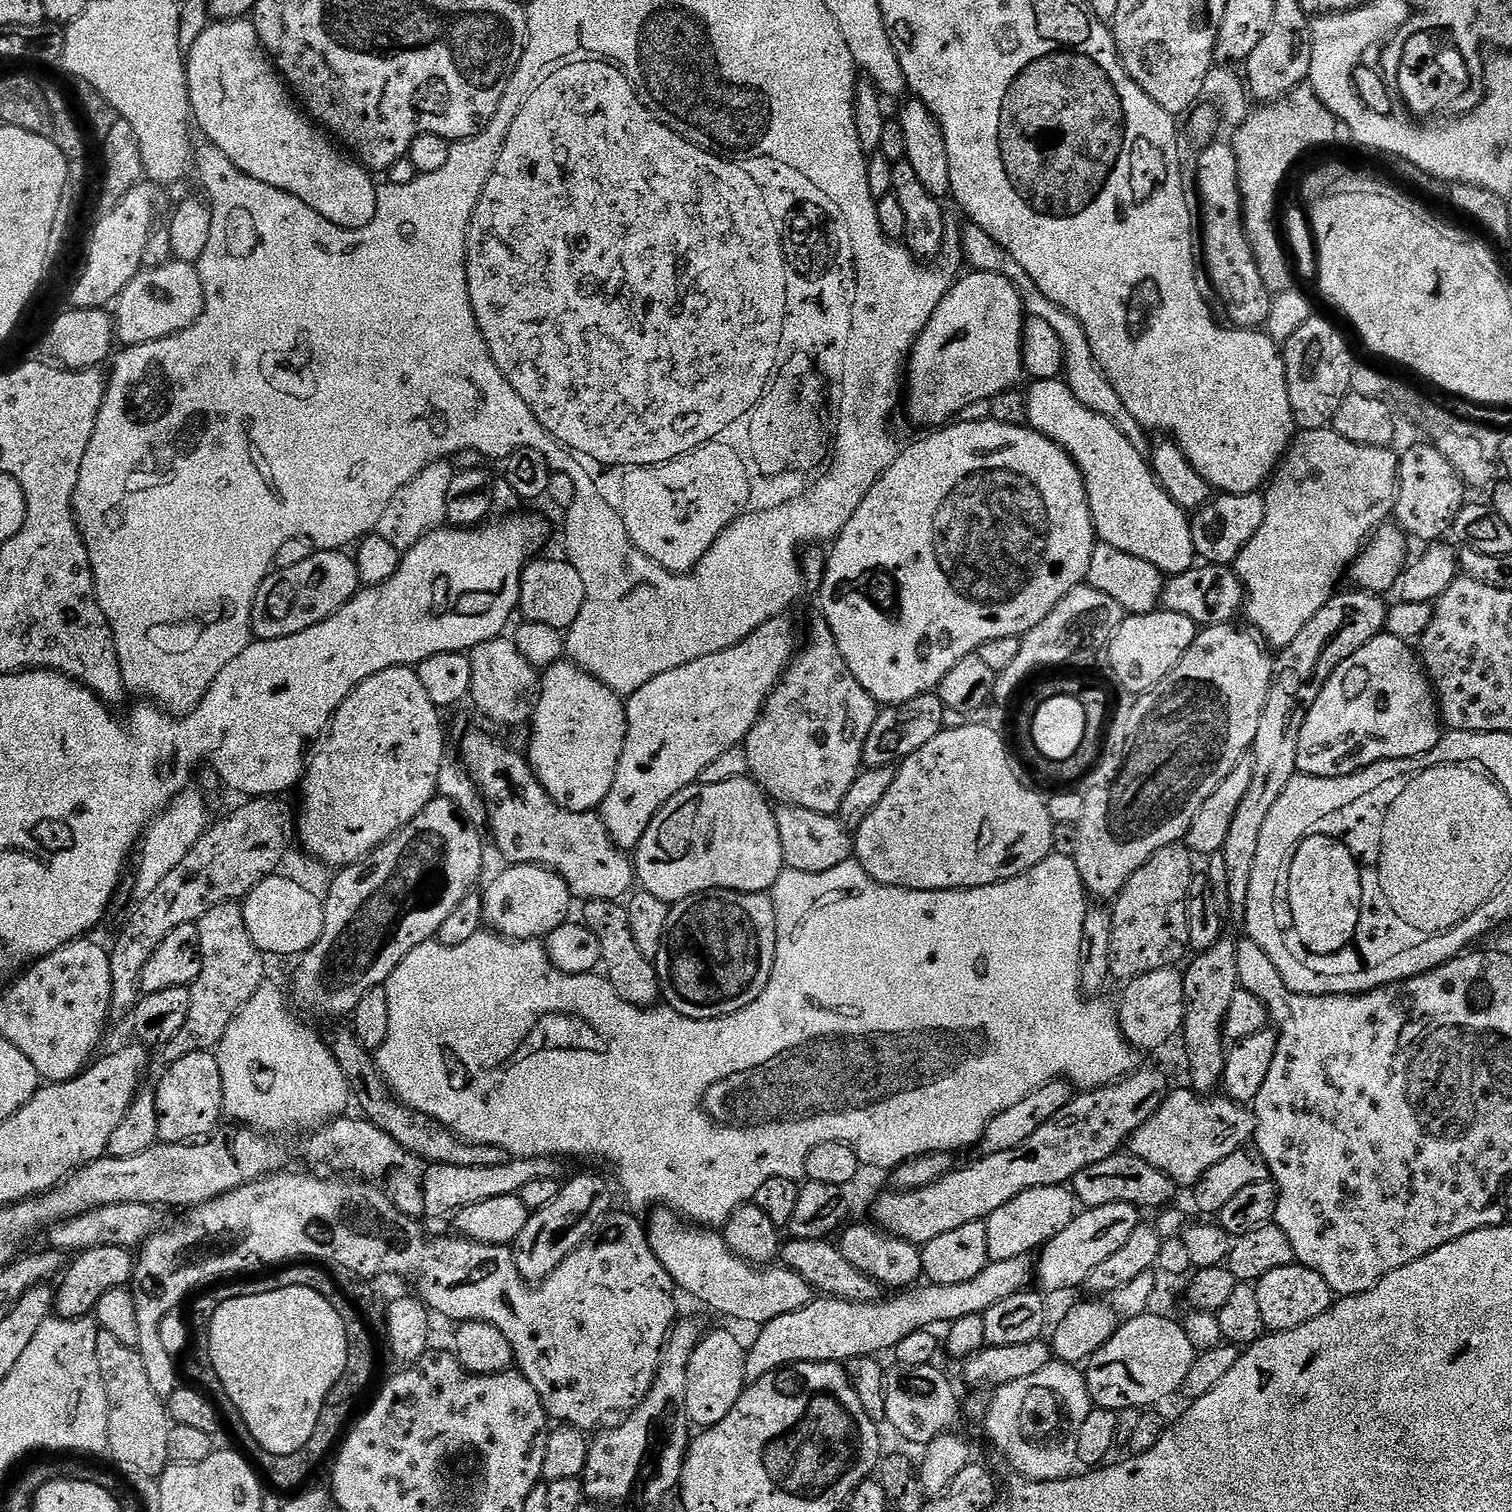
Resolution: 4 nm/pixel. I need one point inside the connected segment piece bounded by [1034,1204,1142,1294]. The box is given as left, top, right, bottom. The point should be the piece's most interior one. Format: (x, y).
(1095, 1234)

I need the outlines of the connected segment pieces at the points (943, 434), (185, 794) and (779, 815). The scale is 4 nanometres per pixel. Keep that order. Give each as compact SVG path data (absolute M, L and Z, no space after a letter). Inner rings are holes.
M991 418L952 422L929 432L932 433L914 441L905 452L903 449L890 470L876 479L870 494L862 498L862 506L854 510L854 518L846 522L836 537L831 545L832 553L827 553L827 568L818 589L820 608L824 611L821 612L822 618L834 634L834 642L838 642L838 650L842 650L846 666L850 666L850 674L862 682L864 689L880 706L910 702L910 698L939 689L942 678L950 674L954 662L962 662L962 658L979 653L980 647L994 638L1023 637L1024 633L1038 626L1038 622L1042 622L1042 618L1046 618L1046 614L1050 614L1050 610L1054 610L1054 606L1058 606L1058 602L1062 602L1070 590L1087 581L1090 554L1098 542L1086 486L1078 466L1064 449L1041 432L1036 432L1030 426L1006 426Z
M185 790L178 796L173 796L172 803L159 813L149 823L142 836L142 848L144 853L140 856L140 873L136 876L136 897L137 901L145 900L162 883L162 878L190 854L190 850L204 837L209 827L208 804L200 792Z
M780 806L775 809L778 838L782 842L782 854L785 865L793 872L825 872L834 870L834 866L849 863L854 856L854 836L840 823L835 815L827 812L815 812L805 808Z

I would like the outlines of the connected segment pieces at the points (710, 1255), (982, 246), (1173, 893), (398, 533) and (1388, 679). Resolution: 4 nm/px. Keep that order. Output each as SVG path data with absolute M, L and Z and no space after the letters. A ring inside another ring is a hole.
M657 1207L647 1217L646 1227L650 1246L658 1262L662 1262L670 1274L673 1285L681 1293L689 1292L706 1307L732 1320L763 1326L774 1318L782 1318L782 1314L802 1310L814 1299L814 1289L797 1272L783 1266L753 1266L746 1263L724 1245L724 1237L719 1231L693 1226L671 1208Z
M969 223L967 227L968 229L965 227L962 232L962 256L967 267L974 272L1002 274L1018 289L1024 303L1025 313L1034 318L1043 318L1062 340L1064 347L1062 379L1074 394L1074 398L1078 398L1078 402L1082 402L1082 406L1102 414L1102 418L1110 418L1110 422L1114 422L1114 426L1118 426L1118 430L1122 430L1123 436L1130 441L1130 446L1134 446L1134 450L1147 453L1150 448L1150 440L1147 440L1149 437L1146 435L1146 429L1136 421L1134 414L1130 414L1130 410L1126 410L1126 406L1122 406L1122 398L1118 398L1118 390L1114 390L1114 386L1110 386L1110 382L1104 377L1103 370L1097 366L1094 350L1090 350L1090 338L1086 338L1086 330L1082 330L1078 318L1074 318L1066 310L1054 306L1054 302L1050 302L1050 298L1046 298L1046 294L1042 294L1042 290L1038 290L1038 286L1034 286L1034 278L1030 278L1030 274L1026 274L1026 270L1022 270L1022 266L1018 266L1018 262L1014 262L1014 258L1010 254L1006 254L1006 250L1002 250L1002 246L998 246L998 242L994 242L994 238L990 238L990 234L986 234L986 230L982 230L973 223Z
M1183 843L1158 850L1124 885L1111 905L1110 970L1113 981L1127 982L1150 970L1170 968L1185 959L1188 943L1188 891L1194 856Z
M437 462L422 469L409 484L398 490L398 494L394 494L390 506L386 508L386 514L382 514L376 532L401 554L409 552L419 540L427 538L447 521L446 502L454 475L454 468L450 465L448 462Z
M1387 634L1375 636L1362 650L1350 654L1322 686L1318 702L1310 706L1302 734L1298 734L1297 773L1318 778L1342 778L1383 760L1405 760L1426 754L1442 739L1440 709L1432 681L1413 645Z

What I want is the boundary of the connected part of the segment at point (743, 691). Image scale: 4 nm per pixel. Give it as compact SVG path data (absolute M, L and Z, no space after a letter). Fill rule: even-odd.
M782 615L767 620L742 642L718 654L678 666L666 674L658 674L658 678L646 682L642 690L627 697L628 729L626 742L622 746L622 758L614 774L614 786L610 786L610 794L606 794L604 803L598 809L606 822L610 838L619 848L639 849L650 822L660 813L662 806L666 806L674 794L697 783L702 770L706 770L710 762L726 754L726 750L743 745L768 701L768 695L775 690L793 656L797 655L796 628L788 619L787 615Z

